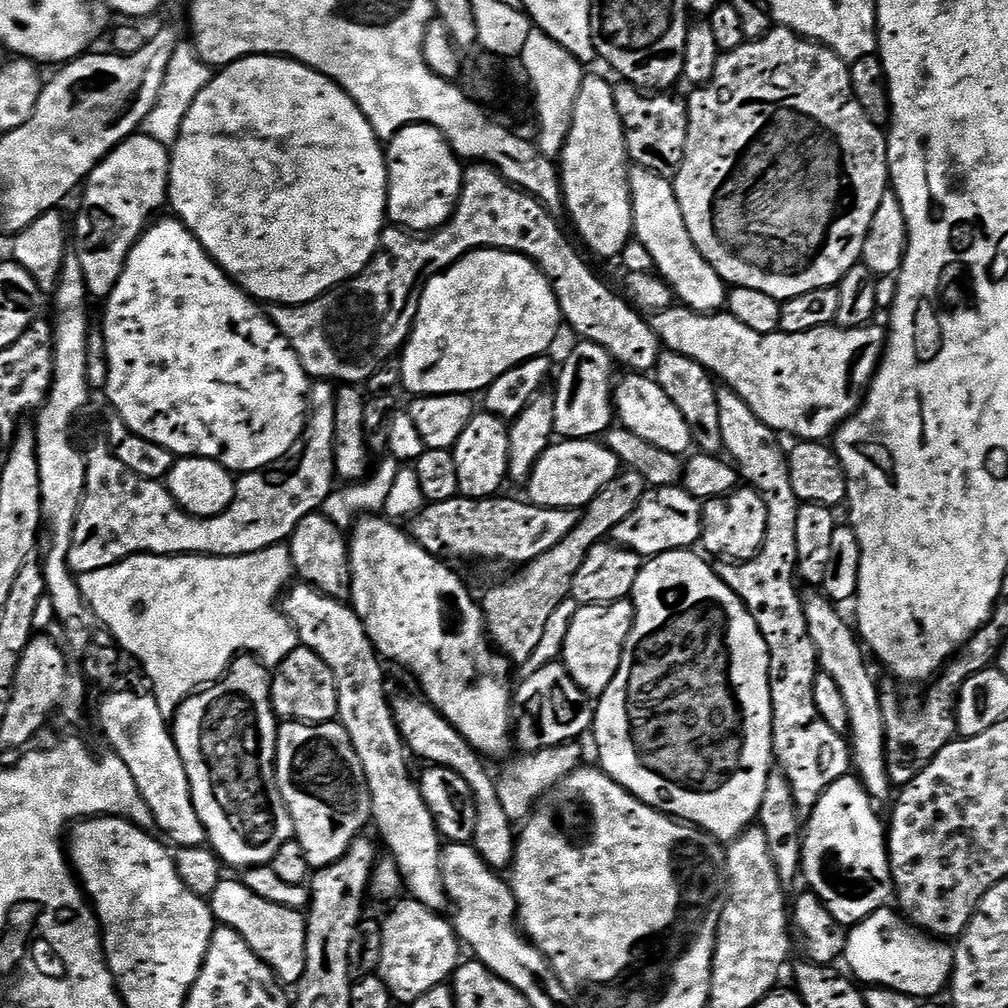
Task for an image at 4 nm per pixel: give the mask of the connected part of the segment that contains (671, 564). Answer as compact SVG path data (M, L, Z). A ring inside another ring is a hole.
M692 550L663 552L660 556L651 557L641 567L638 582L634 582L634 590L630 597L632 605L636 607L636 617L630 630L630 638L626 638L618 674L614 674L614 682L606 686L606 690L594 704L596 752L600 755L598 764L602 771L646 806L656 808L674 820L707 832L715 840L731 842L756 820L758 810L762 806L762 794L766 791L766 778L774 771L770 654L766 638L762 638L754 618L746 610L738 594L734 594L734 590L730 590L730 586L722 582L722 578L716 575L715 567L711 563L708 565L709 561L703 555L695 556L694 553Z

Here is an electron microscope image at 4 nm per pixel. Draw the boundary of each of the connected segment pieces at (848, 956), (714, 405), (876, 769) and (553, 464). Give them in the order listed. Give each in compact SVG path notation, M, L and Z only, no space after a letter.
M885 906L879 908L874 914L870 914L862 923L855 925L848 932L848 945L844 947L843 959L848 960L847 971L861 985L879 986L881 988L893 988L902 994L910 994L917 998L923 996L936 996L940 991L949 987L952 979L953 949L948 948L943 939L937 938L915 926L913 926L899 911Z
M661 351L654 369L654 378L662 391L670 397L670 402L678 406L682 418L690 426L692 443L701 453L720 454L724 452L722 442L722 425L718 423L718 402L716 401L717 381L707 368L703 368L694 358L686 358L686 354Z
M808 590L803 593L804 614L808 623L808 633L814 642L814 650L818 661L819 671L830 674L834 678L834 686L846 702L848 715L848 731L846 739L850 745L850 764L865 792L873 801L879 802L893 791L894 786L888 781L888 771L884 762L884 715L880 705L881 689L876 688L876 680L868 673L864 665L865 649L854 631L853 625L848 624L839 616L837 605L833 604L823 591Z
M565 440L553 443L546 451L540 455L534 470L528 476L526 485L527 499L538 506L547 508L574 508L583 509L595 496L613 480L617 472L621 471L620 460L613 454L607 446L607 443L590 440Z

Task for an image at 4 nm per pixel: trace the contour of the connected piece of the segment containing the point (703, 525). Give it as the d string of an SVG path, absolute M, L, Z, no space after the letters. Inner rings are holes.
M740 486L726 496L703 501L700 509L700 544L709 557L720 556L716 558L724 562L754 558L760 553L767 533L768 501L754 489Z

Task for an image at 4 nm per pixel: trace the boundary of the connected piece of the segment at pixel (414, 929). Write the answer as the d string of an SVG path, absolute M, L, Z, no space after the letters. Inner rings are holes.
M404 898L393 903L391 908L392 913L383 917L380 925L382 958L378 975L382 982L386 982L386 990L390 990L393 1001L400 1003L401 1000L404 1006L410 1006L422 998L422 994L434 990L434 986L445 983L451 977L461 963L462 945L455 928L443 915L432 912L417 900Z

